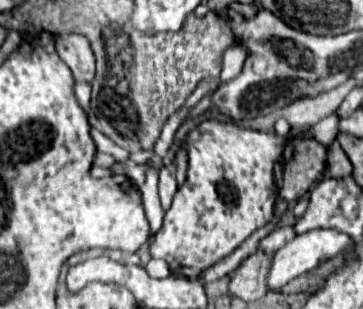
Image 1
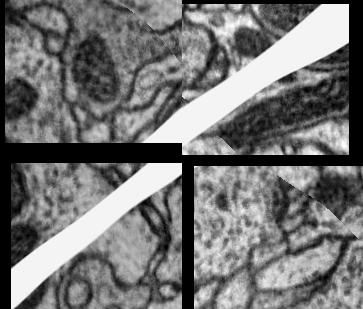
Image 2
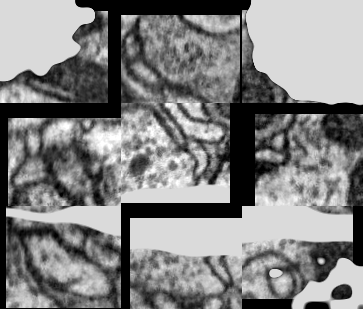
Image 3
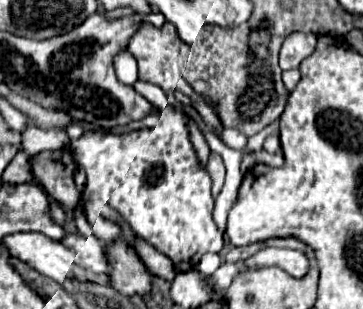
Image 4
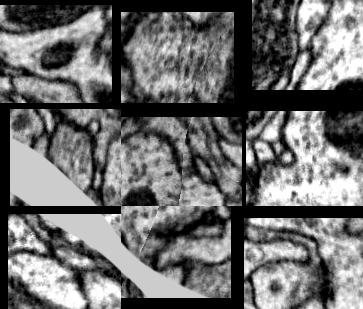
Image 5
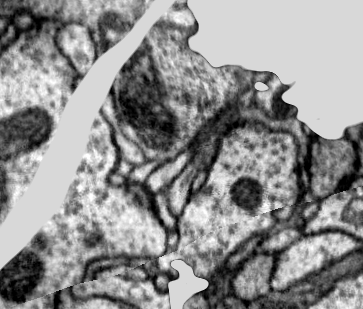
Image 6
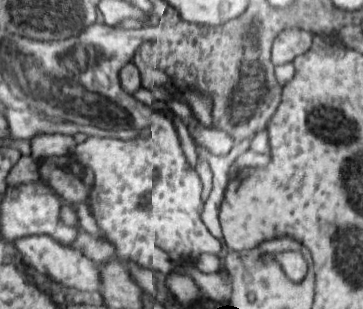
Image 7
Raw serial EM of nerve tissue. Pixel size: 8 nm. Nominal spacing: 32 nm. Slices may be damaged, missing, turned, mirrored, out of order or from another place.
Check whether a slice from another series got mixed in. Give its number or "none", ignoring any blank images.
none

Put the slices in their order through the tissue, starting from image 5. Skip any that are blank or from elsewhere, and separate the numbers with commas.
5, 6, 1, 4, 7, 3, 2

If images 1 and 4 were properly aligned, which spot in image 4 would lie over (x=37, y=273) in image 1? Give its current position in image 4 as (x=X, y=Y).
(x=336, y=253)

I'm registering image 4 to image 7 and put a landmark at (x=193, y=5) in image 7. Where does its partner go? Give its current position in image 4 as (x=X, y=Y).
(x=189, y=27)

